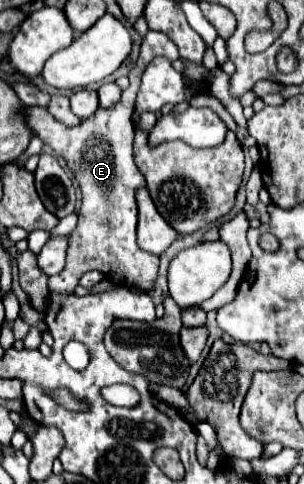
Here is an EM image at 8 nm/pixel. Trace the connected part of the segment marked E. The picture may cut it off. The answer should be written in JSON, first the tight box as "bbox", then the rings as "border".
{"bbox":[25,30,179,294],"border":[[[149,30],[143,38],[139,58],[129,72],[131,86],[123,90],[121,100],[111,108],[99,108],[91,118],[83,120],[79,126],[67,128],[57,122],[47,110],[41,108],[25,108],[27,126],[33,136],[39,136],[45,144],[49,144],[55,154],[63,156],[69,164],[69,170],[75,174],[81,188],[81,208],[77,228],[69,234],[67,262],[63,272],[49,278],[49,290],[59,294],[75,292],[77,278],[87,270],[99,270],[107,276],[109,282],[137,290],[151,290],[159,270],[159,256],[143,252],[137,246],[137,200],[135,194],[141,186],[145,186],[145,178],[139,174],[133,162],[133,106],[135,96],[141,84],[141,74],[145,66],[155,58],[165,56],[169,60],[177,60],[179,52],[173,40],[169,40],[161,32]]]}

